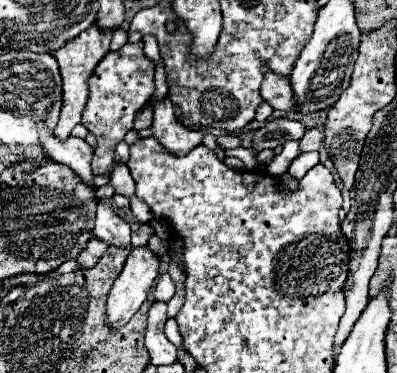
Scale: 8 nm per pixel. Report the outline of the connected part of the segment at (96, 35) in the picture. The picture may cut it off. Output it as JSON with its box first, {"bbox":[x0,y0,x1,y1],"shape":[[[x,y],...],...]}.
{"bbox":[53,26,111,140],"shape":[[[91,26],[85,32],[81,32],[79,38],[67,42],[61,50],[53,52],[55,60],[59,62],[61,78],[63,78],[63,108],[61,108],[61,118],[59,118],[59,122],[57,122],[55,130],[53,130],[53,134],[59,140],[67,140],[71,136],[71,130],[81,122],[81,112],[83,112],[83,108],[87,104],[87,98],[89,98],[87,80],[91,78],[91,74],[97,68],[97,64],[109,52],[109,42],[111,42],[111,32],[103,32],[97,26]]]}

